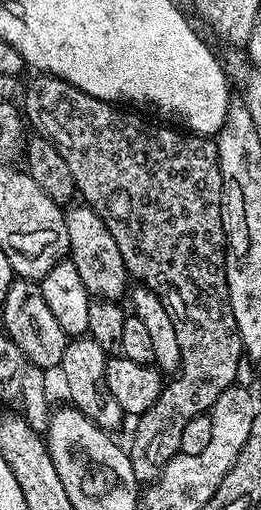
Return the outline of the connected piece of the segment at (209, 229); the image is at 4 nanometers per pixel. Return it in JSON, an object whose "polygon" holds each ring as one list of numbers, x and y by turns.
{"polygon":[[35,75,31,82,28,80,21,98,22,105,35,128,33,130,61,151,61,159,65,159,69,167,77,193,83,196,80,198,97,211,105,227,109,227,109,235,117,239,128,274,153,290,165,303,173,319,173,331,177,331,177,347,180,348,178,374,164,384,159,401,137,417,131,449,129,447,129,456,140,470,158,470,179,456,185,423,211,410,219,396,236,384,238,365,245,357,243,340,229,303,227,272,223,262,223,176,218,160,198,153,182,137,182,132,158,129,134,117,131,114,134,112,97,99,60,77]]}

